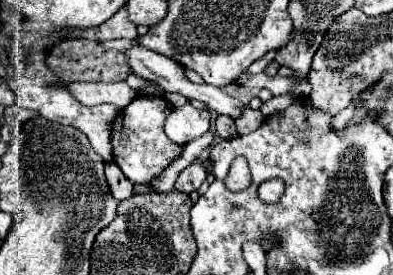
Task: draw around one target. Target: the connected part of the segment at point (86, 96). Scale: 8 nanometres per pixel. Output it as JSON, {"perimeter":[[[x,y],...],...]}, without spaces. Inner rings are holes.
{"perimeter":[[[65,82],[63,85],[69,88],[73,98],[83,106],[115,104],[119,110],[123,110],[137,96],[125,82]]]}

